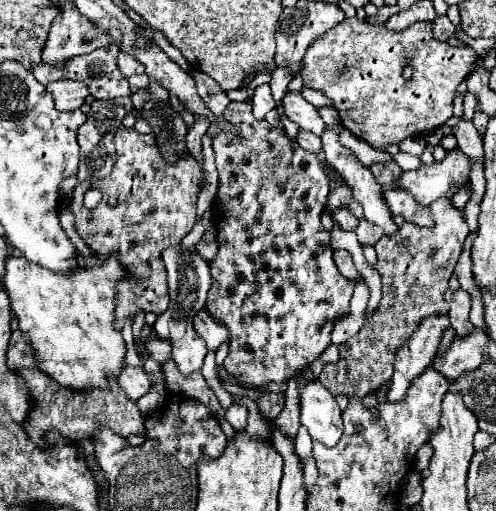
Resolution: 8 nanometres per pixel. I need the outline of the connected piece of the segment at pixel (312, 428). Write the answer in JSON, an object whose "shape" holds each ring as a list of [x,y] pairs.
{"shape":[[[318,382],[300,388],[300,424],[324,446],[334,446],[342,436],[342,416],[334,396]]]}

